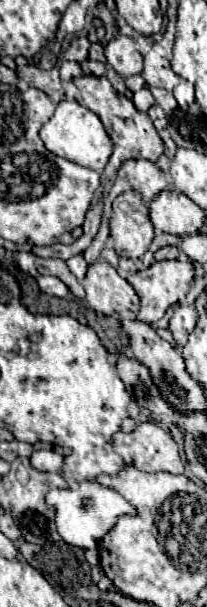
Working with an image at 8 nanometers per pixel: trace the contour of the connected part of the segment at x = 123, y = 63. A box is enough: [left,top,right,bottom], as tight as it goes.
[104,36,144,76]

